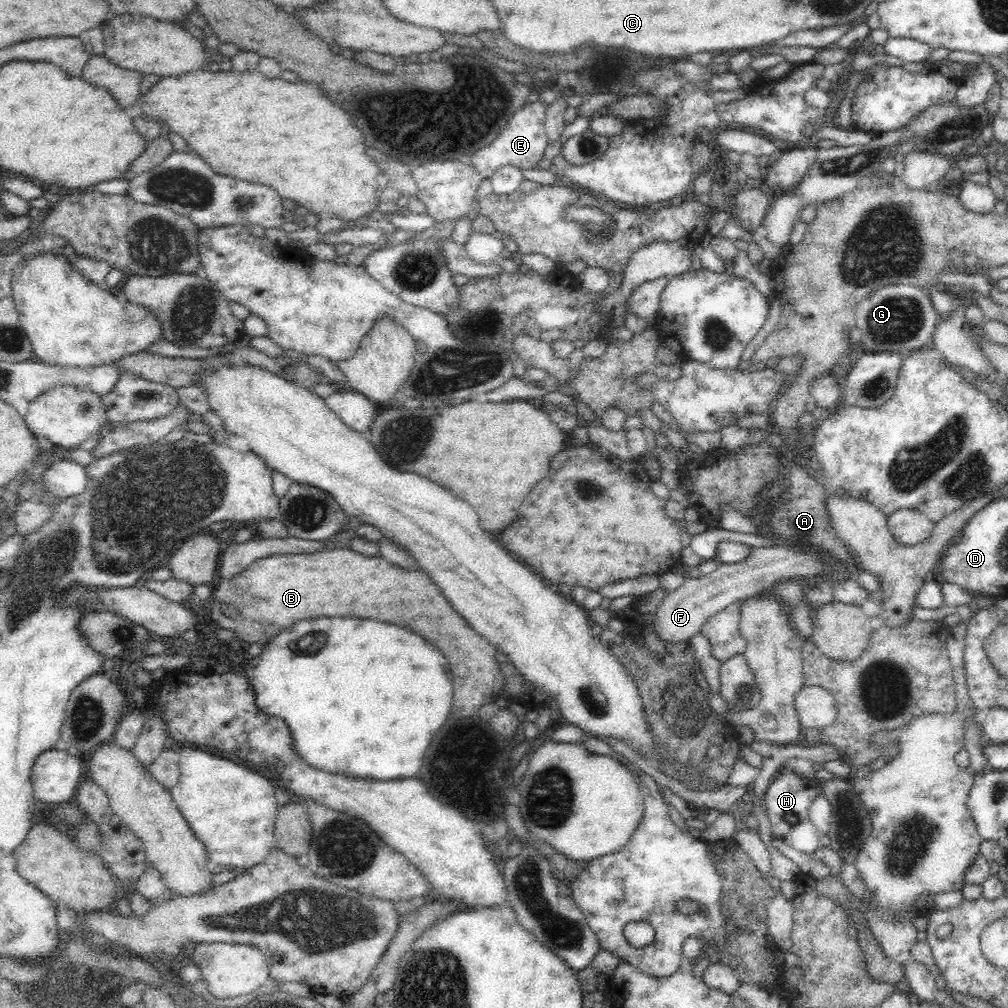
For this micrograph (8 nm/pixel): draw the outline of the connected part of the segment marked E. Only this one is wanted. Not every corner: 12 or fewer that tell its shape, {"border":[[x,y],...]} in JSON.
{"border":[[524,104],[471,165],[489,179],[501,166],[540,167],[547,107]]}

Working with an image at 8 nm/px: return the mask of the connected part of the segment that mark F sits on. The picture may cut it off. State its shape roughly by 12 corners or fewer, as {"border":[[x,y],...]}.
{"border":[[786,544],[685,580],[655,612],[664,642],[700,633],[729,604],[832,570]]}

